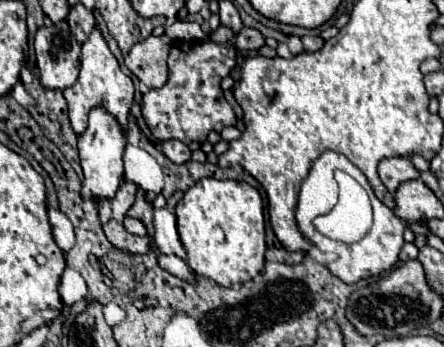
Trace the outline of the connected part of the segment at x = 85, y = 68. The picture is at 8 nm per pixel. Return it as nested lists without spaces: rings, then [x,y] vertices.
[[[94,29],[88,37],[88,41],[82,45],[82,55],[80,55],[80,77],[78,81],[68,87],[64,93],[64,99],[68,103],[68,119],[76,135],[82,135],[88,123],[88,113],[94,107],[104,107],[110,115],[114,115],[120,123],[120,127],[126,131],[126,121],[128,113],[134,101],[134,85],[128,75],[122,73],[116,57],[110,53],[106,41],[102,39],[100,31]]]

